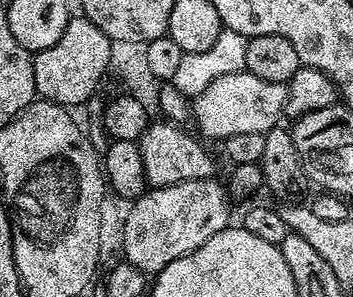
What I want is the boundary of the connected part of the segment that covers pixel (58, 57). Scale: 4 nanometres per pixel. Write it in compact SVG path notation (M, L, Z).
M84 16L70 17L67 28L63 28L63 36L51 44L51 48L43 48L33 54L33 71L35 72L35 88L44 101L54 102L66 108L81 106L97 90L97 85L105 78L105 69L110 69L111 42L105 33L91 20Z

